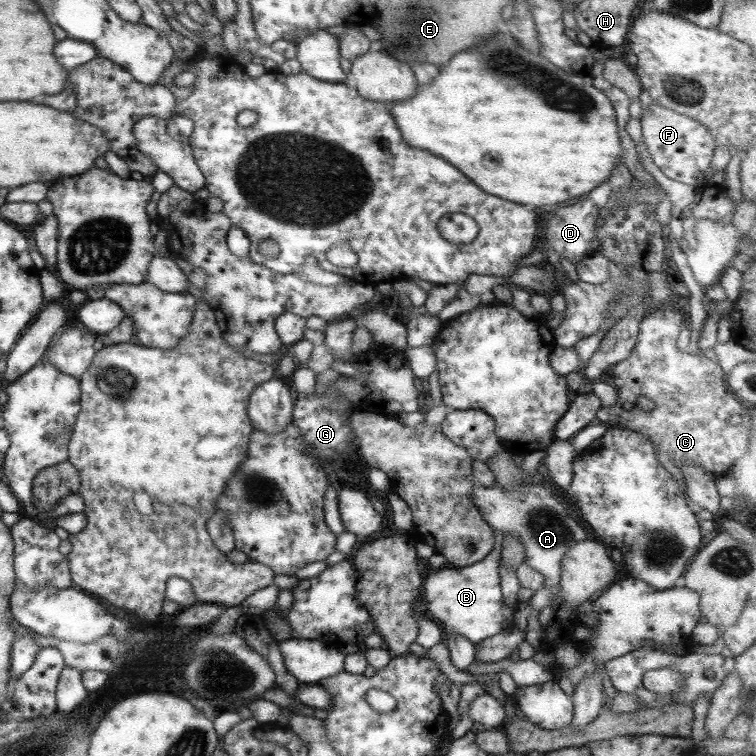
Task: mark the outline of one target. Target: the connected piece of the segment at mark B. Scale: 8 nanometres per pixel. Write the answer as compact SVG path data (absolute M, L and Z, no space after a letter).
M494 531L494 537L493 550L479 562L462 567L441 566L437 572L429 574L422 584L427 615L441 625L443 633L459 634L475 646L481 640L514 626L516 607L505 606L499 586L502 535Z

